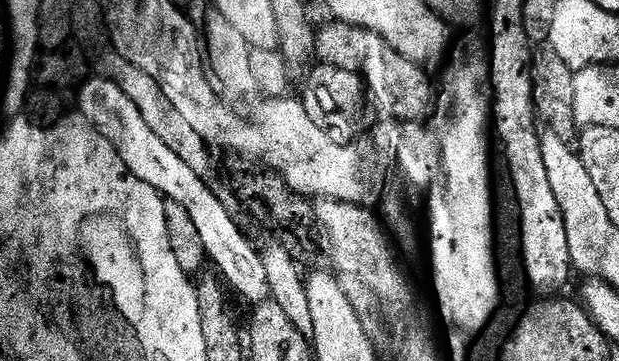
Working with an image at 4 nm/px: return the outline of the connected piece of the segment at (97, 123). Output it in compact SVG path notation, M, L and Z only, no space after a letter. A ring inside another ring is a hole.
M93 79L79 90L77 111L85 116L102 136L112 141L118 156L136 178L148 182L156 191L161 192L166 200L180 202L180 206L184 206L184 210L192 214L192 222L195 223L196 230L204 241L204 250L209 263L218 267L217 275L222 277L231 289L234 287L244 299L250 300L251 305L269 299L270 286L262 253L257 247L254 249L250 245L249 238L234 221L235 213L225 209L207 181L197 177L196 171L192 170L183 159L178 158L175 151L170 150L152 132L151 127L141 117L140 110L136 108L136 103L120 90L120 86L105 79Z

